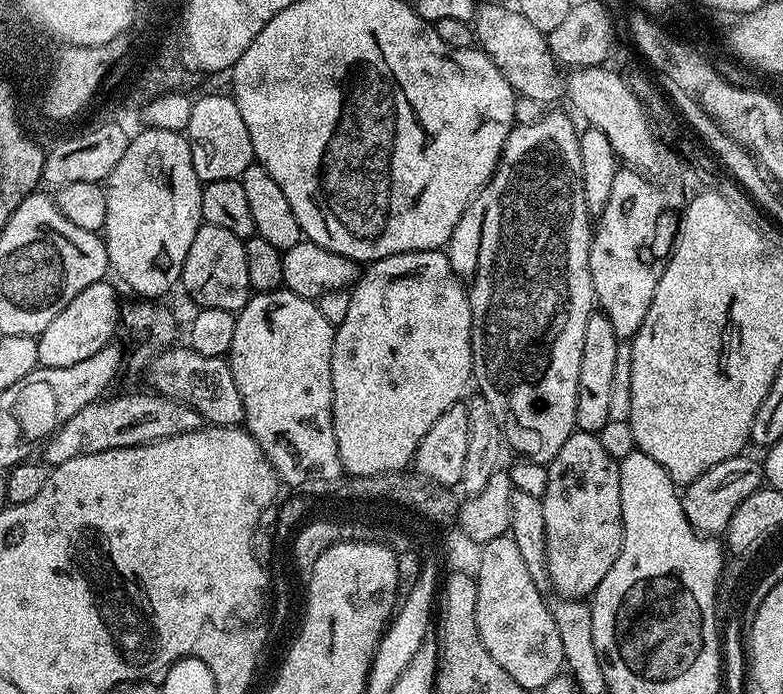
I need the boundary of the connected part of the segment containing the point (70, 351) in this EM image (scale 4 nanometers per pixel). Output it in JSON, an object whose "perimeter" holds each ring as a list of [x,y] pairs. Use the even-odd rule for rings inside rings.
{"perimeter":[[[108,282],[94,286],[86,286],[46,330],[42,330],[37,339],[37,358],[39,367],[57,368],[58,366],[74,366],[74,362],[82,362],[82,358],[90,358],[90,354],[98,354],[113,339],[116,324],[122,320],[122,300],[116,297],[114,289]]]}

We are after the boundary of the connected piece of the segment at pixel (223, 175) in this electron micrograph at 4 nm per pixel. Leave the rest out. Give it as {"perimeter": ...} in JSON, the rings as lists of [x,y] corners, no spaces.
{"perimeter":[[[197,95],[192,101],[190,126],[186,135],[190,154],[194,158],[194,174],[198,174],[204,184],[219,180],[239,180],[240,175],[254,163],[250,130],[246,130],[246,122],[242,122],[242,110],[238,110],[231,95]]]}

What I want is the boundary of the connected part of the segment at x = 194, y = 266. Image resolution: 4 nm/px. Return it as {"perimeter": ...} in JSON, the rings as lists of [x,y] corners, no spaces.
{"perimeter":[[[201,223],[198,234],[194,234],[194,242],[190,242],[190,250],[182,266],[180,284],[200,308],[241,312],[253,295],[250,274],[246,274],[244,241],[222,226]]]}

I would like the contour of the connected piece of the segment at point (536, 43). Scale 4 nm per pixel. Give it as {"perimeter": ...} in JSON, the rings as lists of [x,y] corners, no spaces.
{"perimeter":[[[484,4],[477,7],[474,17],[474,40],[480,51],[487,54],[502,70],[506,82],[521,97],[548,104],[551,100],[563,97],[566,80],[555,57],[548,48],[548,37],[530,18],[526,18],[515,7],[504,4]]]}

